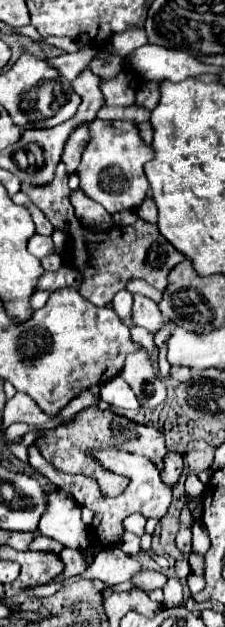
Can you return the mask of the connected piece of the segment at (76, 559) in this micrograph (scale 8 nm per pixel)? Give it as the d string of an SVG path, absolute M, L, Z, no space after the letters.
M63 547L63 551L61 551L61 559L63 559L63 563L65 563L65 569L63 569L63 573L55 579L55 581L61 581L61 579L67 579L67 577L71 577L71 575L79 575L79 573L83 573L85 571L85 559L81 557L81 553L79 551L75 551L75 549L67 549L67 547Z

